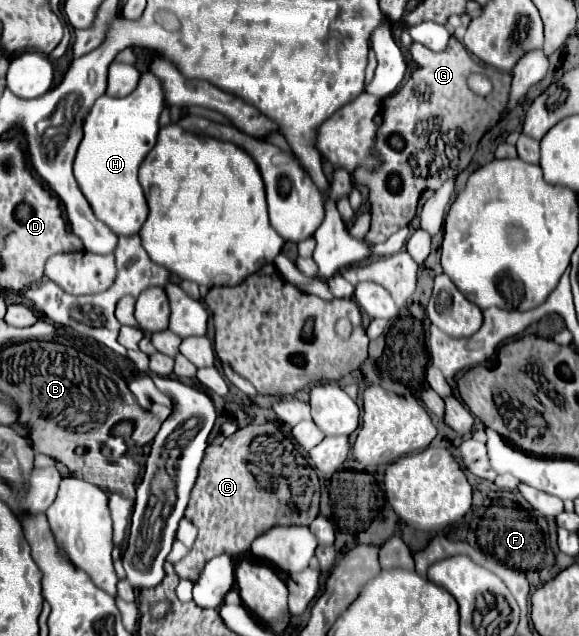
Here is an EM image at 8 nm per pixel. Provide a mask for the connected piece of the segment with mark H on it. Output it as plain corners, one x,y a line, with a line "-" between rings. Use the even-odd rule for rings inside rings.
135,90
125,98
103,94
93,104
89,120
85,118
73,174
95,216
115,234
137,234
147,218
149,208
137,180
137,170
147,152
155,146
161,110
161,96
137,96
-
153,100
157,100
157,108
153,108

